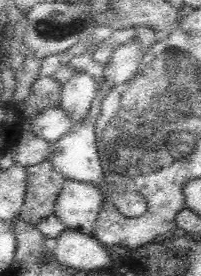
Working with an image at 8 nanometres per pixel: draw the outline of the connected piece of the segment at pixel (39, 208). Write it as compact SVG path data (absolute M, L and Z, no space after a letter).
M48 161L26 167L26 171L25 197L18 217L28 224L36 225L54 213L58 194L67 178L60 175Z

